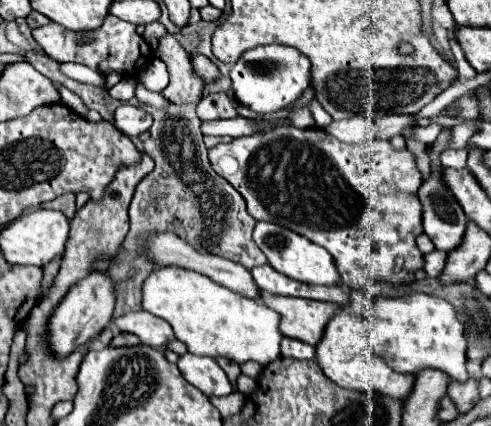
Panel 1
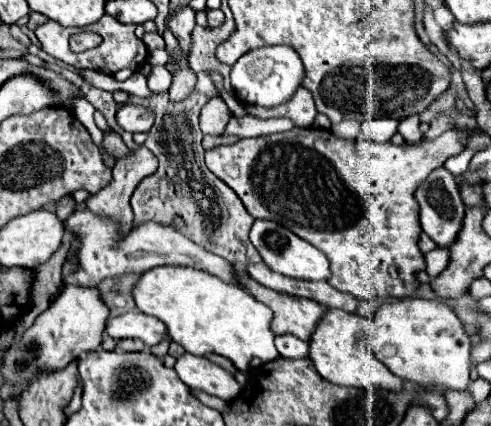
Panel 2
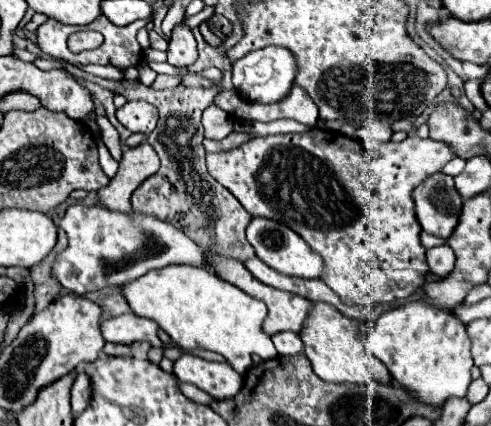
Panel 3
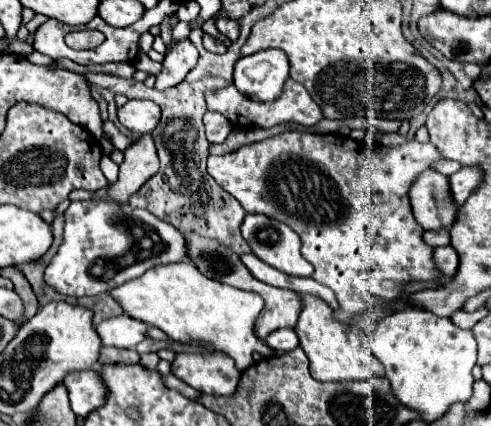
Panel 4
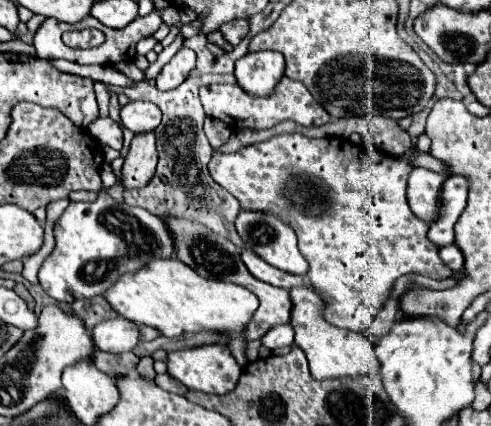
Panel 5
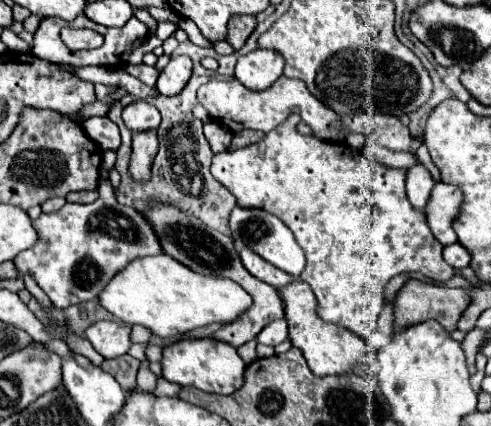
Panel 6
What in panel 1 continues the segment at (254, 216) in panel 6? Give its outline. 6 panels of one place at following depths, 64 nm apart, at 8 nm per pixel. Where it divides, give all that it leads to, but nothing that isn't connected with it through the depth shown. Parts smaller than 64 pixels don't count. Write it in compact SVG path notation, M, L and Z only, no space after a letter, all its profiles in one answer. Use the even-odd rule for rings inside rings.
M256 222L254 242L268 256L268 264L280 274L286 274L288 278L296 278L304 284L322 284L322 286L340 284L340 274L336 272L330 252L320 248L318 244L312 244L308 238L300 236L294 230L288 230L274 222Z

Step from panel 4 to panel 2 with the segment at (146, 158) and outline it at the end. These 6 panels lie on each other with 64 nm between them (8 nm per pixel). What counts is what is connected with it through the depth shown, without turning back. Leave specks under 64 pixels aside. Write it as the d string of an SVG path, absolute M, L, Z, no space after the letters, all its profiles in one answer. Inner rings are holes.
M142 146L142 148L136 150L136 152L132 152L132 154L126 156L126 158L120 158L120 160L114 164L114 170L112 170L112 172L114 172L112 182L110 182L106 188L102 188L98 194L90 196L90 198L86 200L86 208L88 208L90 212L96 212L98 216L108 216L110 220L120 220L120 232L128 232L128 228L132 228L130 196L132 196L132 192L136 190L136 186L140 184L140 180L146 178L148 174L154 174L156 168L158 168L158 160L156 160L156 156L154 156L146 146Z

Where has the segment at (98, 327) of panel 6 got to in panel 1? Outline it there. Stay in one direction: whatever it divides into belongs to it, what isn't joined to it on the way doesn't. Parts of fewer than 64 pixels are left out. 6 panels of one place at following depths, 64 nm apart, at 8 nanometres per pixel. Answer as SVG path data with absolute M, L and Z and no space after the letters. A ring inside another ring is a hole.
M138 310L128 312L114 320L116 328L122 332L132 332L140 338L142 344L154 346L154 348L166 348L176 336L172 336L172 326L166 320L160 320L158 316L152 316L150 312Z

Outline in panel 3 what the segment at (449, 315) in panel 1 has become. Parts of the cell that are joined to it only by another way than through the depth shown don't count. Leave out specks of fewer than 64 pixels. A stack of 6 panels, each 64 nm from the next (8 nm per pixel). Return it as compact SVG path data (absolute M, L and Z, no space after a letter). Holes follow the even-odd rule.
M406 302L404 306L384 312L373 327L362 322L362 342L392 374L392 380L408 388L416 398L426 404L444 404L450 396L466 396L470 368L470 338L466 326L442 308L426 302Z

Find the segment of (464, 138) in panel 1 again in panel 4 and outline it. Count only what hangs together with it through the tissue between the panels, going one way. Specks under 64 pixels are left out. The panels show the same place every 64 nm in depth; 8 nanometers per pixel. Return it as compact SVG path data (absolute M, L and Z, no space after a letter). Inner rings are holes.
M282 132L282 134L276 134L276 136L270 136L262 142L254 142L254 144L246 144L242 148L238 148L236 152L230 152L230 154L222 154L222 156L208 156L208 170L210 170L210 176L226 190L230 192L246 212L250 214L264 214L268 218L276 218L284 224L288 224L302 240L302 254L306 260L310 260L314 264L314 274L312 278L328 288L334 290L338 302L340 302L340 310L334 312L336 320L340 322L350 322L350 318L354 314L368 314L370 310L378 308L378 306L386 306L390 300L402 296L404 292L404 286L410 284L412 280L436 280L438 276L442 276L434 262L432 262L432 248L428 244L424 244L422 240L422 232L424 228L420 228L420 224L414 220L414 214L412 214L412 208L410 208L410 198L408 198L408 192L410 192L410 186L412 182L426 170L432 168L432 162L440 162L444 160L444 156L440 156L440 150L432 144L432 142L418 142L416 138L414 140L406 140L404 144L400 146L394 146L394 148L386 148L386 146L370 146L370 144L360 144L356 140L352 140L350 136L344 136L344 134L300 134L300 132Z

